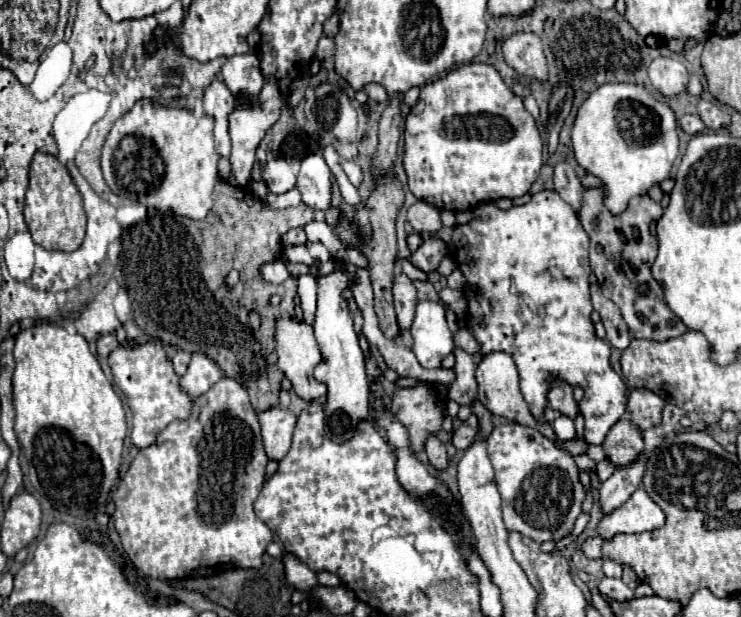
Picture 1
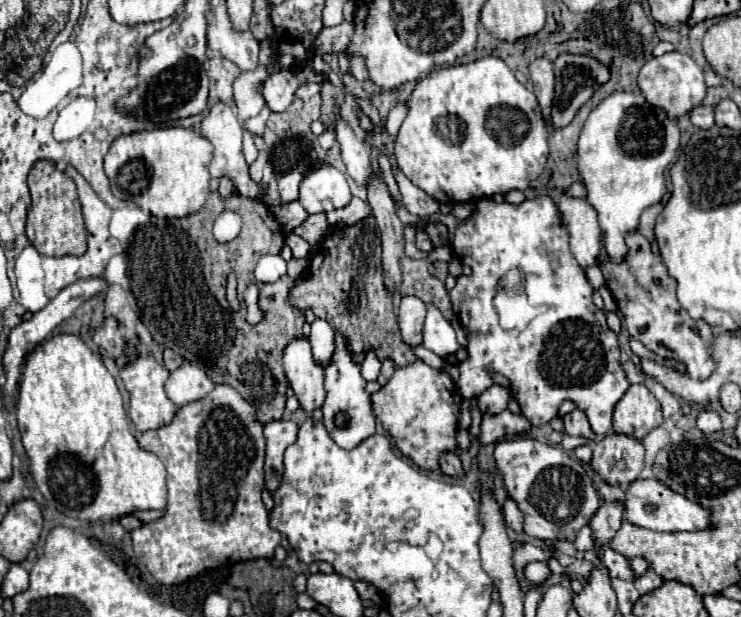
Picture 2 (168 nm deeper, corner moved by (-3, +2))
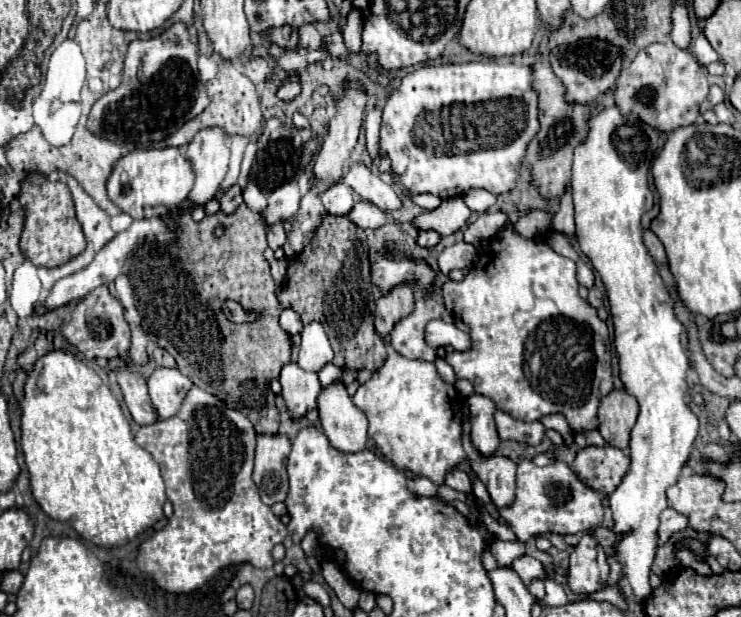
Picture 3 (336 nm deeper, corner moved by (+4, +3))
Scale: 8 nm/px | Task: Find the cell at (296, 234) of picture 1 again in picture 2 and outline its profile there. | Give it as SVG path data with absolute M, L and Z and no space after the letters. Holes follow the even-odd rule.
M317 213L317 215L309 215L299 227L293 229L295 235L303 237L307 243L315 245L323 239L323 235L327 233L329 225L327 225L327 217L323 213Z

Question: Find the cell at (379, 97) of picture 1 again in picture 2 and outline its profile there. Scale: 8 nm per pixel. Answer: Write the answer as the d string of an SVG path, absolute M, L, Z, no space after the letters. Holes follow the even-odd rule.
M353 55L353 59L351 59L351 73L353 73L353 77L359 79L359 81L369 79L369 75L367 75L367 67L365 67L361 55Z

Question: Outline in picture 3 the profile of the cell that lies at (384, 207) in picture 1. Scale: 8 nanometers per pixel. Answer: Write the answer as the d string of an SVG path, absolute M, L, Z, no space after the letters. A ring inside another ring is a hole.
M326 216L316 230L316 236L312 238L310 246L304 248L288 266L286 282L282 284L282 292L278 296L280 304L284 308L292 308L300 314L302 322L308 324L312 320L322 322L326 328L326 334L330 338L330 344L334 348L334 364L342 368L354 368L354 370L364 370L368 368L370 372L376 372L388 352L386 352L386 340L374 330L374 312L364 312L360 318L360 324L356 328L356 308L374 308L374 292L376 286L372 284L370 278L370 262L368 262L368 240L362 228L356 228L346 216Z

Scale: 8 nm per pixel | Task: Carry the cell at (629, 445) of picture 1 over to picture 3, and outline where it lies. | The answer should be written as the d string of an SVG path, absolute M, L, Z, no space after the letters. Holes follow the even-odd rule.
M586 446L576 454L574 472L600 494L612 494L628 472L628 456L614 446Z

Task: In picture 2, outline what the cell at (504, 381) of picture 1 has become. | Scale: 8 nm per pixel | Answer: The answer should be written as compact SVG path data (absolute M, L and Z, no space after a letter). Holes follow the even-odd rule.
M493 385L489 387L487 391L483 391L479 397L477 397L477 405L479 405L479 411L483 415L499 415L501 411L507 409L507 401L513 393L509 389L503 389L499 385Z

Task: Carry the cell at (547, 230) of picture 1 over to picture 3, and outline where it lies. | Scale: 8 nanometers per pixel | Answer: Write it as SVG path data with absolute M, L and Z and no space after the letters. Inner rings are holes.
M506 222L506 226L502 226L498 230L498 234L490 240L488 244L488 252L478 252L474 266L470 268L470 272L462 278L462 280L448 280L448 284L442 286L442 294L444 294L444 304L446 308L454 308L454 312L460 312L462 322L468 324L470 328L470 338L472 338L472 346L466 352L454 352L446 356L446 362L452 364L456 378L464 378L470 380L474 390L478 394L484 394L488 398L492 398L496 402L496 406L508 414L512 414L516 420L522 422L534 422L544 418L546 414L552 412L560 412L566 416L572 432L574 430L588 430L588 428L596 428L598 426L598 404L600 398L608 396L614 388L614 380L612 380L612 366L610 366L610 332L606 322L602 322L598 318L598 312L594 306L590 306L584 298L580 298L578 294L578 280L576 280L576 264L560 254L556 254L544 240L530 240L522 234L518 234L514 230L514 222Z

